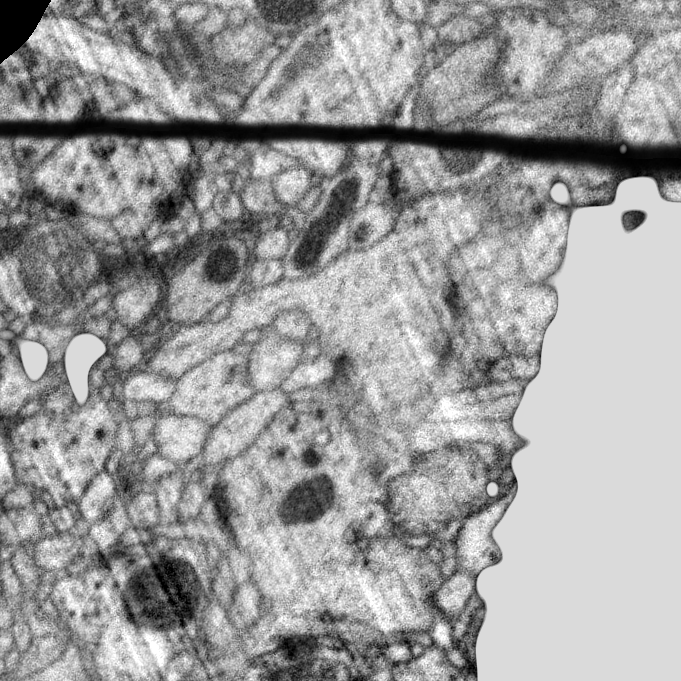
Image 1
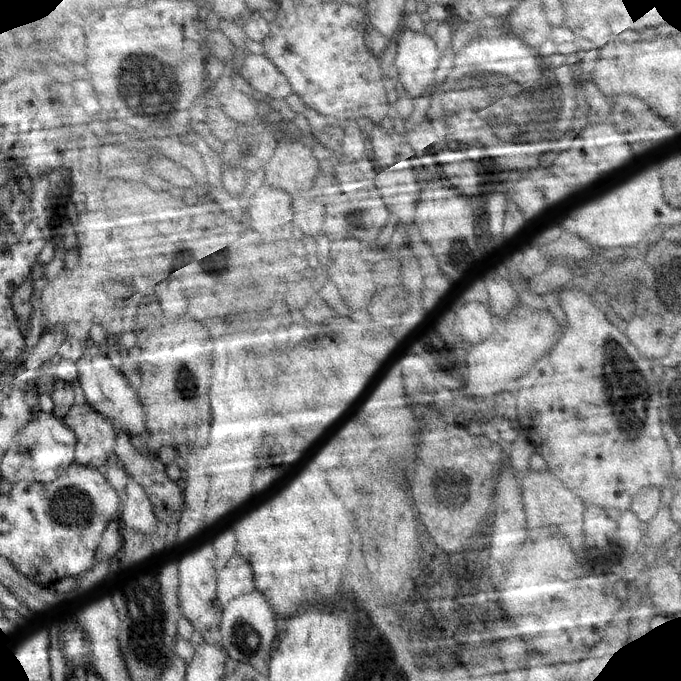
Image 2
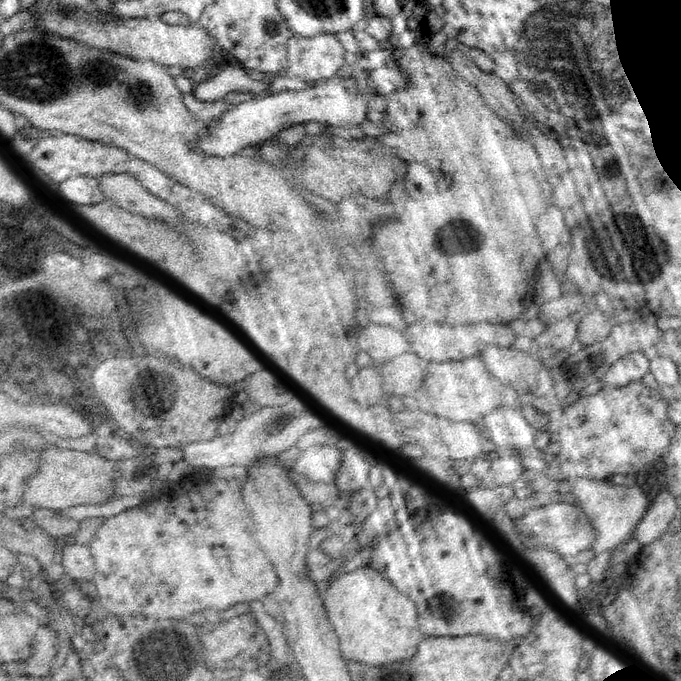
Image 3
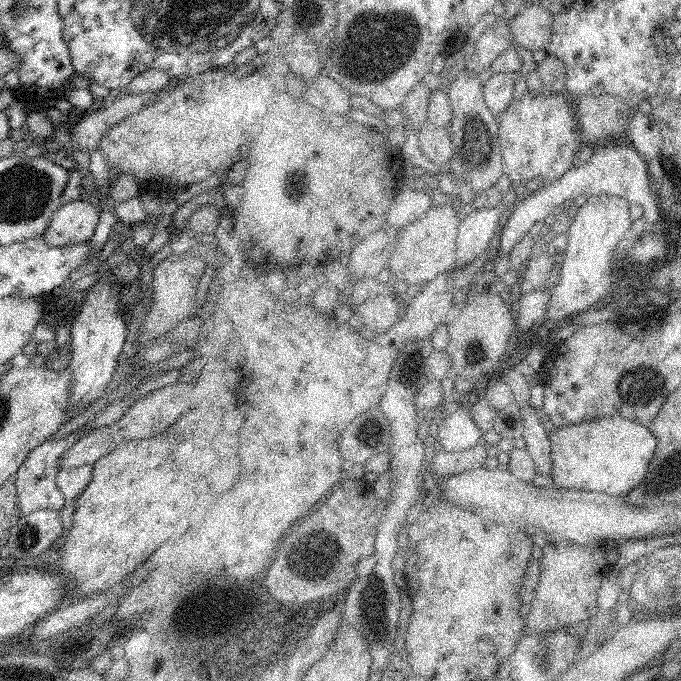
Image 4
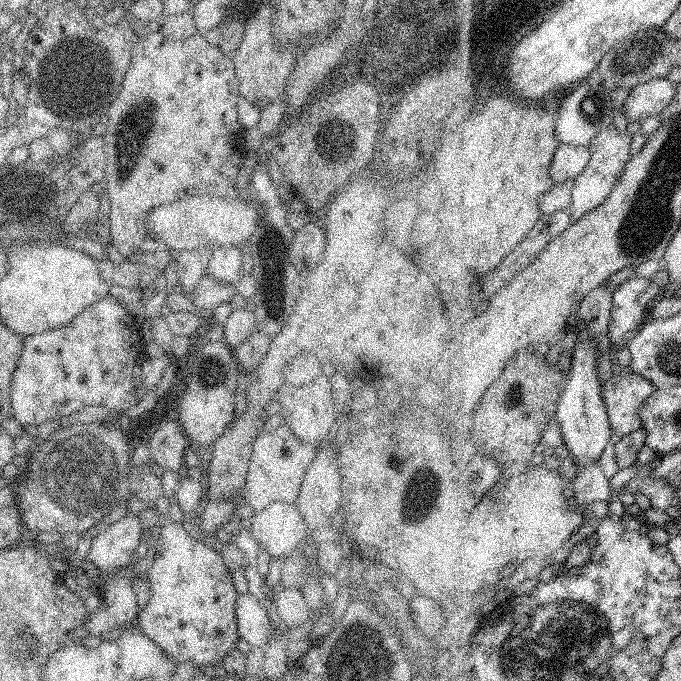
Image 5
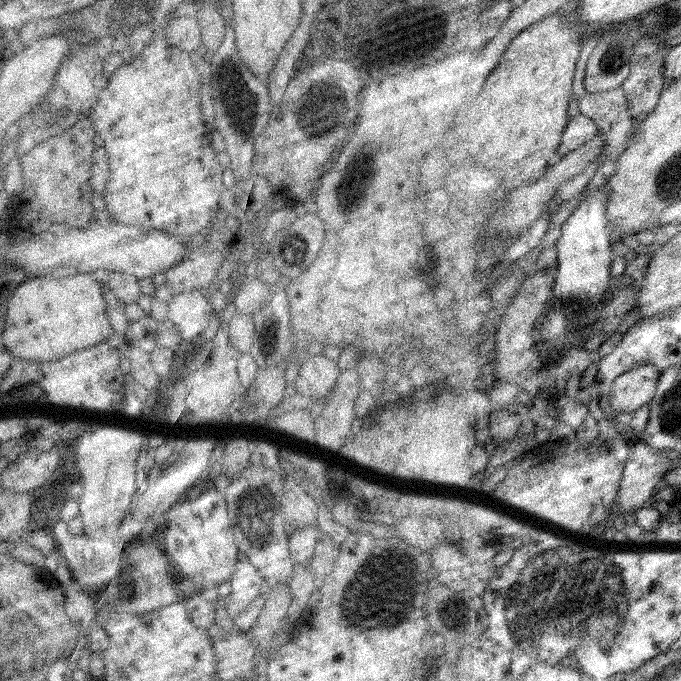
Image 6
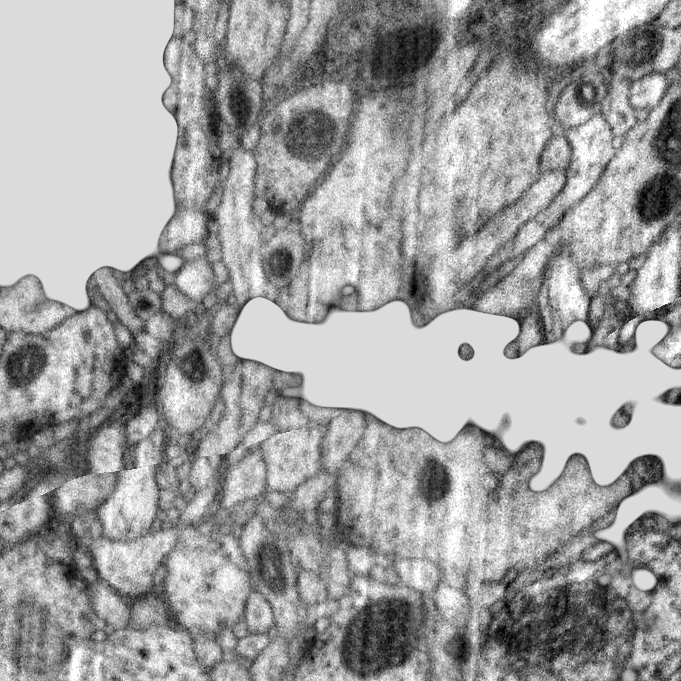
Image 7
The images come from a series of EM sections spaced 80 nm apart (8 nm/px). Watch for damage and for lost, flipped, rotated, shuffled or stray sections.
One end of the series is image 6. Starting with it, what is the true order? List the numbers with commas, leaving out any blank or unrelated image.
6, 4, 7, 3, 1, 5, 2

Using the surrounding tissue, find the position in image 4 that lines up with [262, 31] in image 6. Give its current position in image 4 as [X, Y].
[340, 680]

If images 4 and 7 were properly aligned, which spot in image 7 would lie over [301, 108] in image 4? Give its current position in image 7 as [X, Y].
[445, 554]

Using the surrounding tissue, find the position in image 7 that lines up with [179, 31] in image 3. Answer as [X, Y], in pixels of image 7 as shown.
[673, 280]

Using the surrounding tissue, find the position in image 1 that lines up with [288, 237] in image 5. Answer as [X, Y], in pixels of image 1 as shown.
[363, 205]

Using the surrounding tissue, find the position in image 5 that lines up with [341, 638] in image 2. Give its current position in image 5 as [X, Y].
[508, 68]

